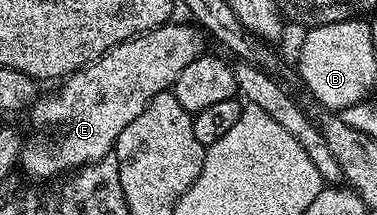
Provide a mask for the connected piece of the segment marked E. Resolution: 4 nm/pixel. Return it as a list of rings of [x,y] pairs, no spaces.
[[[168,21],[161,27],[144,31],[134,39],[118,43],[88,67],[66,76],[58,84],[59,91],[37,98],[29,108],[31,132],[25,135],[23,147],[19,151],[18,166],[21,171],[23,167],[24,173],[32,175],[35,179],[55,179],[58,175],[74,173],[79,168],[96,163],[98,159],[112,154],[117,137],[121,137],[121,129],[125,129],[125,125],[129,125],[129,121],[133,121],[133,117],[137,117],[141,109],[145,109],[145,105],[149,105],[149,101],[157,97],[157,93],[171,91],[177,77],[181,77],[181,69],[185,69],[185,65],[191,64],[195,58],[204,54],[204,36],[200,28],[190,22],[187,22],[188,24],[175,22]]]

